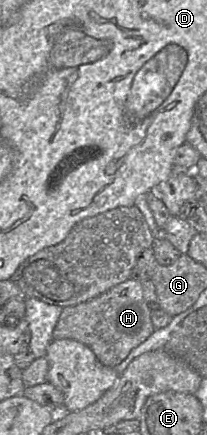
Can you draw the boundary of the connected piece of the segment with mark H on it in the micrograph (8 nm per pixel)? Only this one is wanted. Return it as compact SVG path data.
M129 278L93 299L63 307L53 330L53 339L81 342L93 351L102 365L113 368L153 331L151 310L144 300L142 283Z

